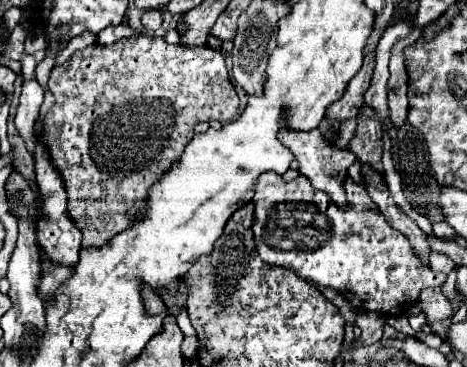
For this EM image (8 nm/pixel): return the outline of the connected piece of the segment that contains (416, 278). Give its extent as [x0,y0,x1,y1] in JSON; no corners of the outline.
[253,171,447,315]

